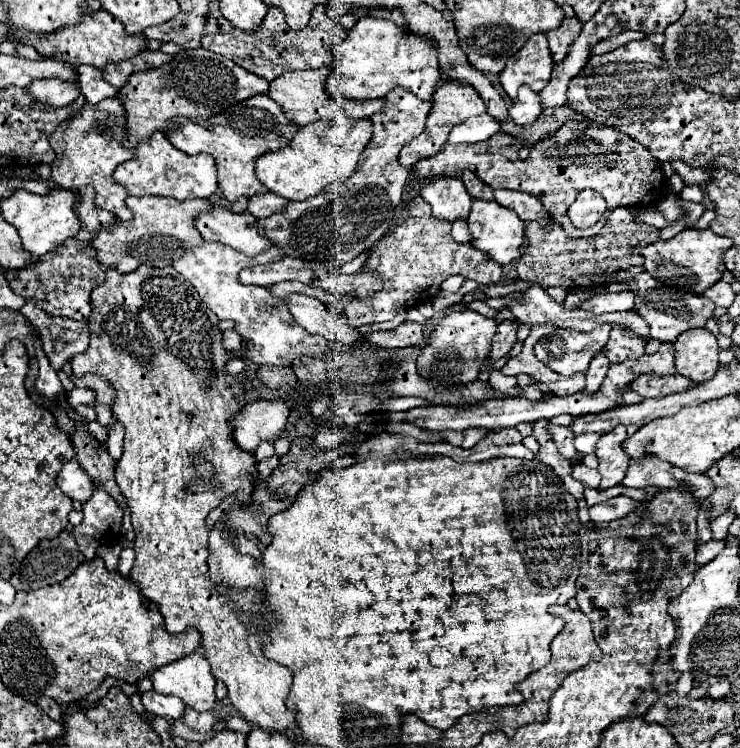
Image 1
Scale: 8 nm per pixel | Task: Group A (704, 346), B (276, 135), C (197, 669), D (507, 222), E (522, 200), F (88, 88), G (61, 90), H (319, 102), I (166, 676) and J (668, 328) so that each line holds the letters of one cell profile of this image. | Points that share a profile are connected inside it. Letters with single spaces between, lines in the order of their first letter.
A
B
C I
D
E
F
G
H
J

